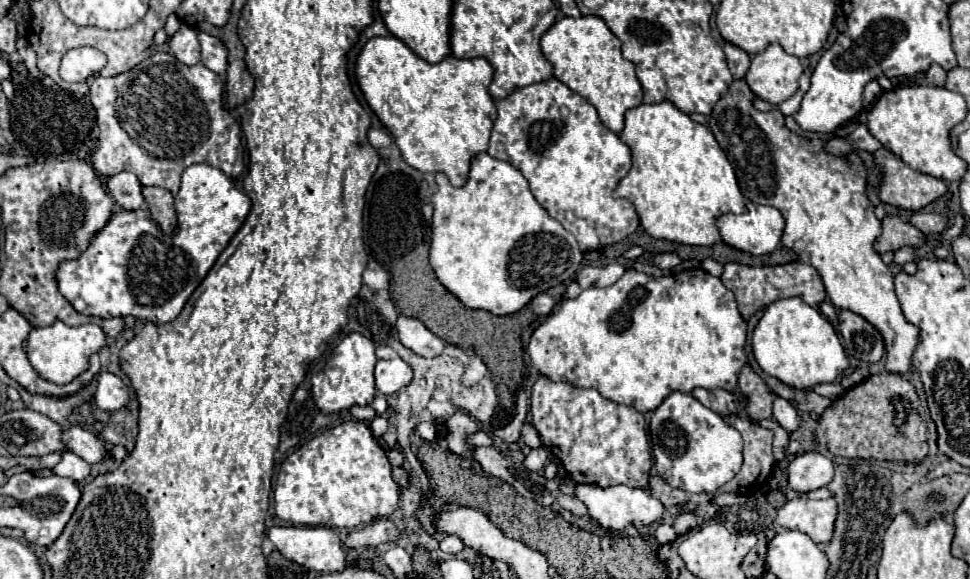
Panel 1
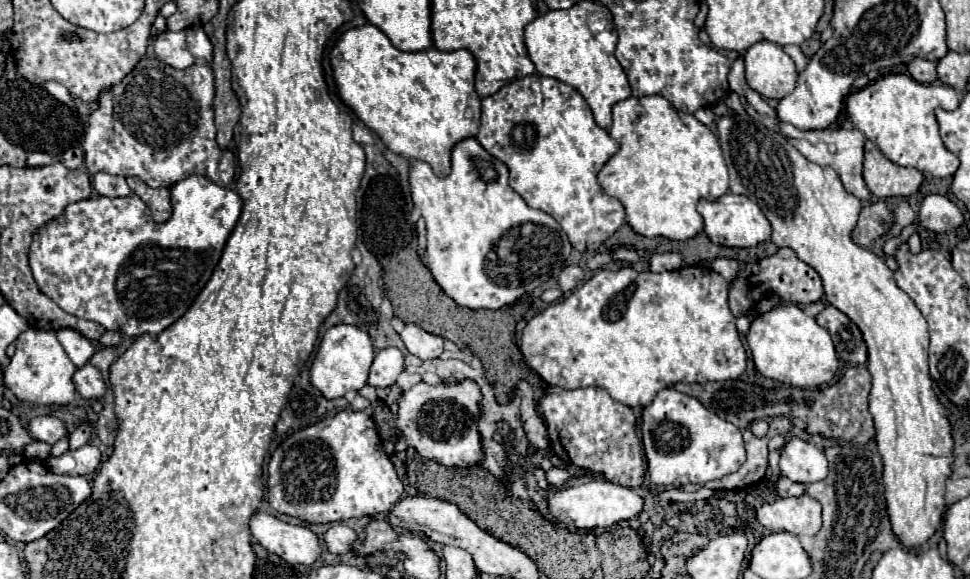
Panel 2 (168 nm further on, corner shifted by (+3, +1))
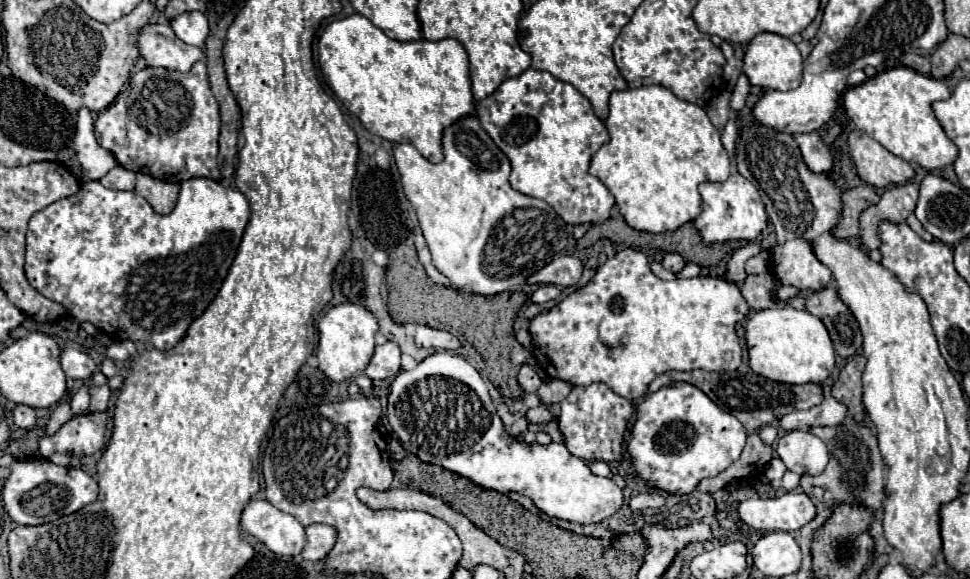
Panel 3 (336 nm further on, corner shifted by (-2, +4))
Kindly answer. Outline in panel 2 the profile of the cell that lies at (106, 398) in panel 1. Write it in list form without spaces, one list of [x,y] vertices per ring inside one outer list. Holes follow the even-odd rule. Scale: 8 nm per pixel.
[[[86,364],[80,370],[76,370],[74,382],[84,400],[102,400],[106,394],[104,378],[102,378],[100,370],[92,364]]]

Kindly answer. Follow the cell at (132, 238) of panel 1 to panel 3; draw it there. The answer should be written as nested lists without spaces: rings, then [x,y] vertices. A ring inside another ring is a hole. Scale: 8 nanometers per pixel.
[[[213,179],[183,181],[177,205],[169,215],[157,215],[133,191],[115,191],[103,187],[99,181],[85,181],[79,193],[47,205],[47,209],[31,217],[25,235],[25,277],[35,291],[69,311],[67,317],[59,319],[65,329],[79,331],[81,323],[93,323],[99,331],[119,341],[131,339],[157,349],[173,349],[187,335],[189,325],[217,297],[247,221],[249,203],[245,195]]]

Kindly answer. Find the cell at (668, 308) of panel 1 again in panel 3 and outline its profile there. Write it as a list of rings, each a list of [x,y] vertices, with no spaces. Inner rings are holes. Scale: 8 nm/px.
[[[623,249],[619,251],[615,257],[607,259],[603,265],[597,267],[595,275],[591,277],[591,281],[573,291],[571,295],[567,295],[561,303],[557,303],[553,309],[539,313],[537,317],[531,319],[531,327],[529,333],[533,337],[533,345],[535,345],[535,357],[539,359],[539,363],[543,365],[543,369],[547,371],[549,377],[553,379],[563,379],[571,385],[591,385],[591,383],[605,383],[613,393],[633,401],[645,395],[647,385],[661,373],[665,371],[691,371],[691,369],[703,369],[703,371],[735,371],[741,365],[741,347],[737,341],[737,333],[735,333],[735,325],[737,321],[745,319],[749,315],[749,303],[745,301],[745,297],[741,295],[739,287],[727,283],[721,277],[695,277],[695,279],[671,279],[671,281],[663,281],[657,275],[653,275],[653,271],[649,269],[647,257],[641,251],[635,249]]]

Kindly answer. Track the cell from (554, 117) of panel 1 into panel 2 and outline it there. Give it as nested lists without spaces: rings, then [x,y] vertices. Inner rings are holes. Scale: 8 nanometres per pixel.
[[[540,74],[502,86],[496,94],[482,100],[482,126],[476,140],[486,152],[508,166],[510,186],[528,202],[528,206],[550,214],[578,252],[596,252],[626,222],[622,202],[604,194],[598,184],[598,172],[606,160],[618,152],[618,142],[594,122],[590,106],[572,86]]]

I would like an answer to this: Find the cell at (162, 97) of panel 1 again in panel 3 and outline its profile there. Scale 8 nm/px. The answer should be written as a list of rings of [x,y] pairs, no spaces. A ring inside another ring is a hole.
[[[197,61],[187,73],[143,67],[131,77],[129,87],[123,91],[121,101],[127,107],[125,131],[115,131],[115,143],[101,133],[103,147],[113,151],[119,165],[169,183],[191,177],[221,179],[217,169],[219,105],[209,89],[205,61]]]

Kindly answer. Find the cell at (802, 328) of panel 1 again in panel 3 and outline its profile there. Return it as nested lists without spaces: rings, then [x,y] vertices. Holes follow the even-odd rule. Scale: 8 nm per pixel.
[[[793,307],[755,311],[745,327],[749,367],[779,383],[823,383],[835,367],[835,349],[825,325],[811,313]]]

